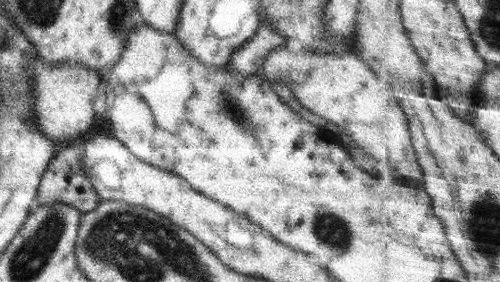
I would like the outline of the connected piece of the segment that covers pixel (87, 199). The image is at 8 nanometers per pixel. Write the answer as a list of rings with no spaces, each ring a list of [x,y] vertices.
[[[80,145],[55,149],[55,156],[46,167],[42,176],[38,194],[34,200],[34,207],[60,200],[64,203],[74,205],[76,209],[82,212],[86,212],[94,210],[96,206],[101,204],[103,201],[102,197],[94,190],[89,176],[82,169],[82,163],[80,163],[82,152],[84,152],[84,149],[80,149]]]

